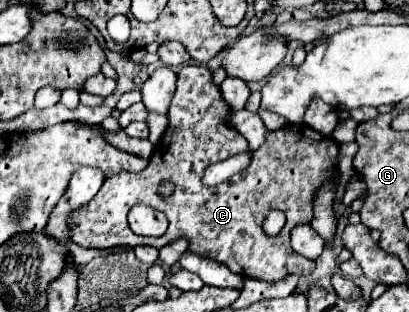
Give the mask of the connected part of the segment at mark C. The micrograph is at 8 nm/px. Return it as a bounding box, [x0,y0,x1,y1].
[72,66,338,282]

